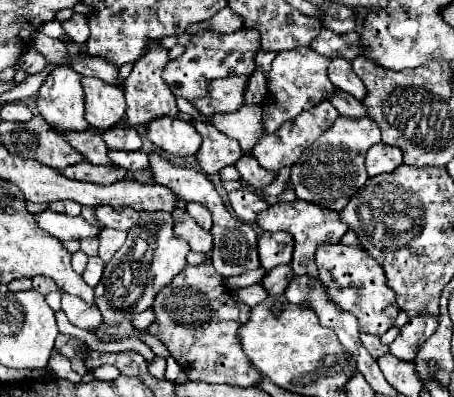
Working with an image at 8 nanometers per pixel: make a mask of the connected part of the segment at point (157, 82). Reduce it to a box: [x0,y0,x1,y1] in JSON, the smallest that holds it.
[125,42,177,128]

